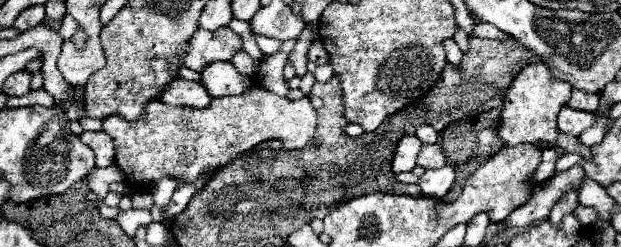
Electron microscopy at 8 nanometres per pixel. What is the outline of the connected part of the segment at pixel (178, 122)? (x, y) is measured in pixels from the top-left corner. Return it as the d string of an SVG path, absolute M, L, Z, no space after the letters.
M252 82L244 94L212 98L206 108L168 106L152 100L136 122L110 114L102 120L102 130L114 140L116 166L124 172L128 184L152 186L166 176L196 182L200 176L214 174L264 140L280 138L288 150L302 148L314 138L316 120L310 98L288 100Z

